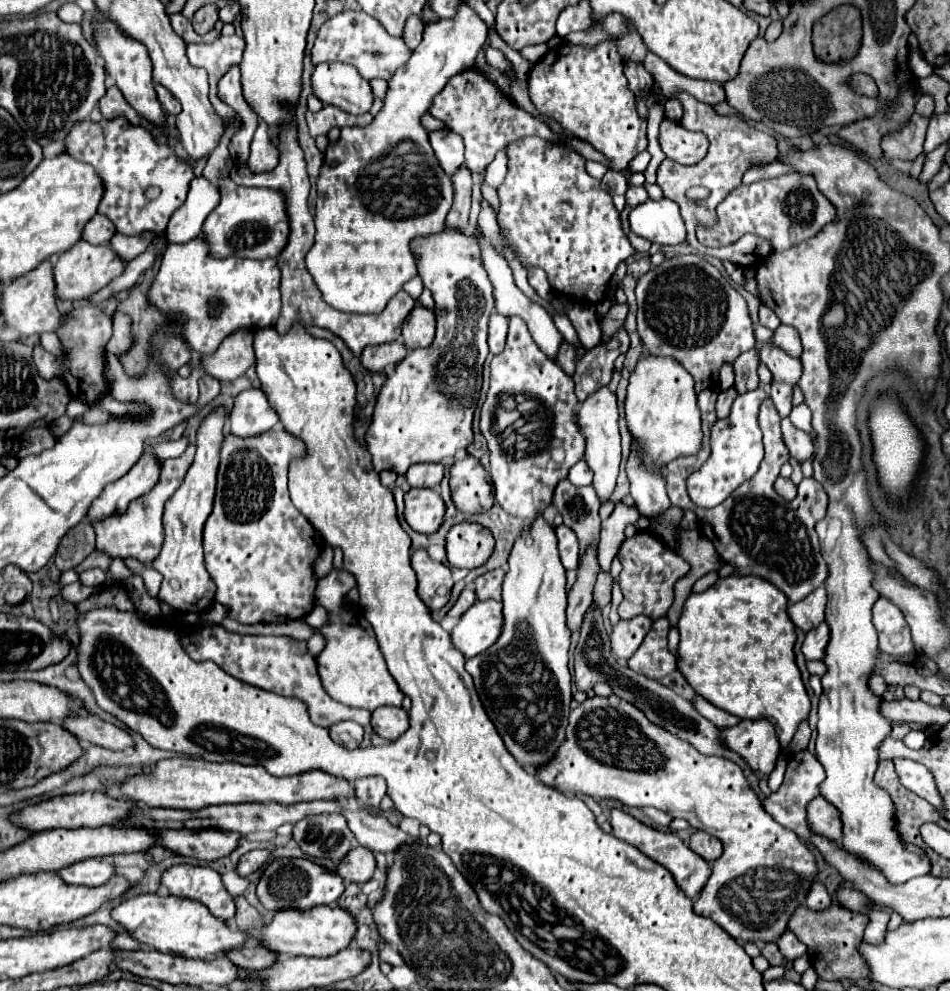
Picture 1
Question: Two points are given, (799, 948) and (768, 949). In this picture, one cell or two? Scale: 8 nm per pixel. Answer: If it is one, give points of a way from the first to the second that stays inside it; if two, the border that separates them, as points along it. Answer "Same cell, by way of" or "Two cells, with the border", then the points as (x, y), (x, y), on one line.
Two cells, with the border (777, 944), (779, 951), (781, 952), (781, 955), (783, 955), (785, 959), (788, 959), (788, 961)

